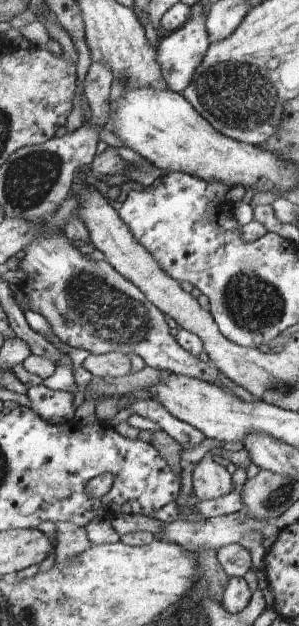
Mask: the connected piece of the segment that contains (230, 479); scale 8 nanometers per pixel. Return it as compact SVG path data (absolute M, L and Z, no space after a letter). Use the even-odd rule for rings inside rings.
M208 453L194 468L194 493L201 501L219 499L232 494L237 488L234 469Z

